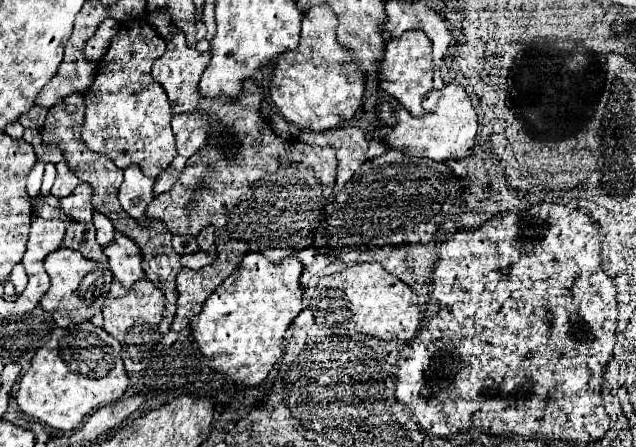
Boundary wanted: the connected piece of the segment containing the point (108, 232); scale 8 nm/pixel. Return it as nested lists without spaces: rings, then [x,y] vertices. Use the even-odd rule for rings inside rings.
[[[94,211],[92,223],[94,223],[94,227],[96,227],[96,241],[98,241],[102,247],[106,247],[106,243],[110,243],[110,241],[114,239],[114,227],[112,227],[110,219],[108,219],[106,215]]]

